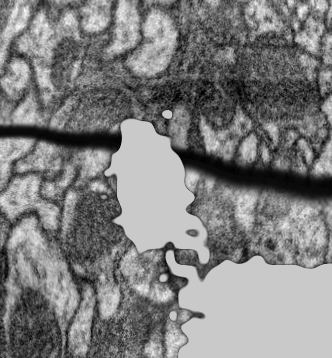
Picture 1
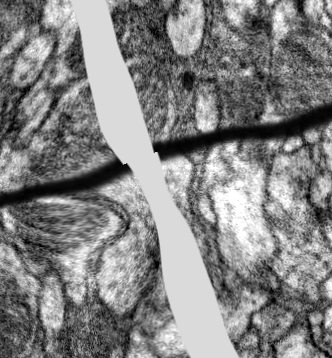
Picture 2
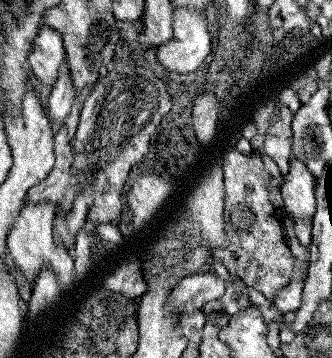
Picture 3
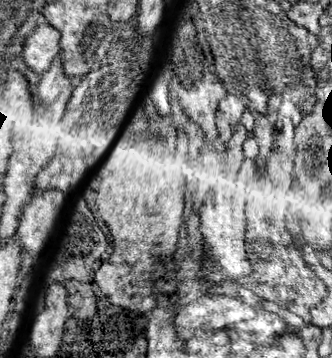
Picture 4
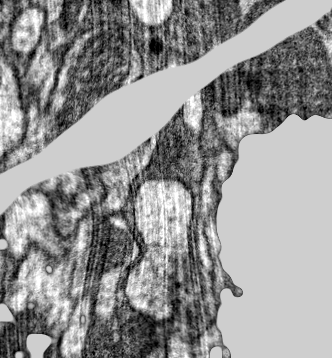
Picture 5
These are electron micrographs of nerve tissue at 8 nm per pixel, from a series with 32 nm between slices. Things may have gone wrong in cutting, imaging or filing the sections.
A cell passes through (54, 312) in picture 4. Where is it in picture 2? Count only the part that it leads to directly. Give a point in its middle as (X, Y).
(53, 316)

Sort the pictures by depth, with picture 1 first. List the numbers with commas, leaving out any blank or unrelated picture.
1, 3, 4, 5, 2

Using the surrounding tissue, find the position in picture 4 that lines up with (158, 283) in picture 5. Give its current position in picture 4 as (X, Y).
(136, 278)

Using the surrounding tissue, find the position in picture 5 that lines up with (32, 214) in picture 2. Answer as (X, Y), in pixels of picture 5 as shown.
(109, 234)

